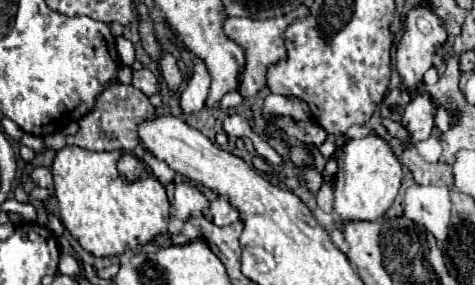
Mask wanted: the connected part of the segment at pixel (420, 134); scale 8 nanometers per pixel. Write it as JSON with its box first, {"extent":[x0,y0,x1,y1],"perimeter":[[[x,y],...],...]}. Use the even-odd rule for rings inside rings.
{"extent":[402,91,436,143],"perimeter":[[[420,91],[408,105],[402,115],[402,125],[412,133],[410,141],[418,143],[422,139],[428,139],[434,129],[434,115],[436,107],[432,97],[426,91]]]}

